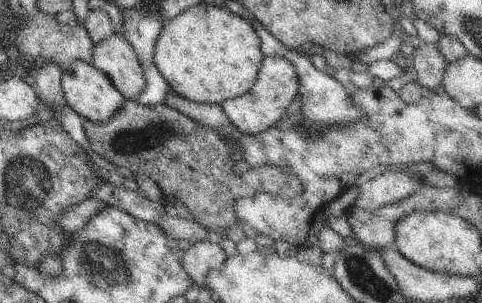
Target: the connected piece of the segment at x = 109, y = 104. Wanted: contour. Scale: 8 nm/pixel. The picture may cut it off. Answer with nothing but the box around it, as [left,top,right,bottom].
[61,61,125,122]

